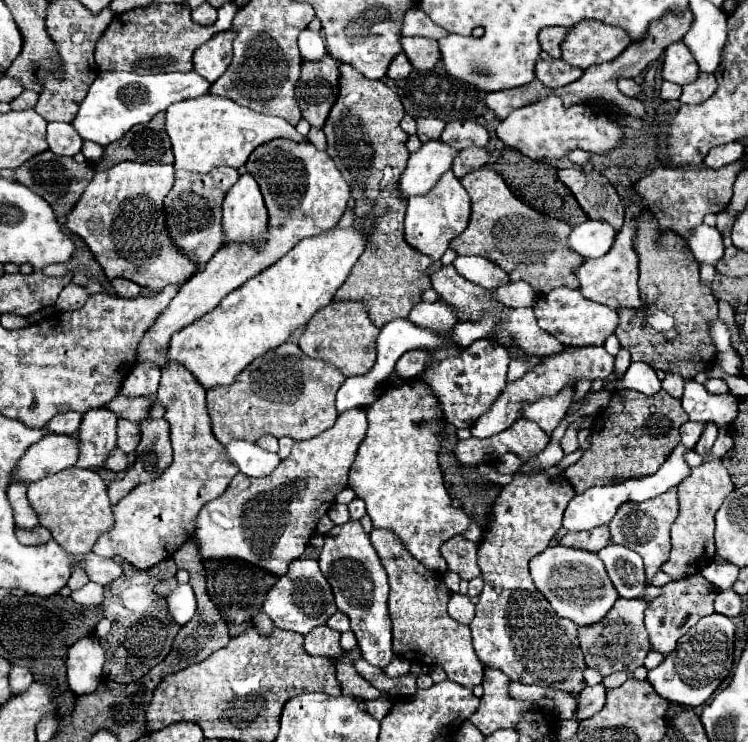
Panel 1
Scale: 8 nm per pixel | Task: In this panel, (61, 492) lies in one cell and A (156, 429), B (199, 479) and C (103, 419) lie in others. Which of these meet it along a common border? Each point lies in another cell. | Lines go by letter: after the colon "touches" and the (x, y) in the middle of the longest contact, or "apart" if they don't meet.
A: touches (108, 496)
B: touches (107, 529)
C: touches (84, 468)

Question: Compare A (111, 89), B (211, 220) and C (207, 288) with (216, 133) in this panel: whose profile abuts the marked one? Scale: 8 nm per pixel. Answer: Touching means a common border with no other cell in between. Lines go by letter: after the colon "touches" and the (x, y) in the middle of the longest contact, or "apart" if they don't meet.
A: touches (185, 99)
B: touches (209, 171)
C: touches (273, 139)

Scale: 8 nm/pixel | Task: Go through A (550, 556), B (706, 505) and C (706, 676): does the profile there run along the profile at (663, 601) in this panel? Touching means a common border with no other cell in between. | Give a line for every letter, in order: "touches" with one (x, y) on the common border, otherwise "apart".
A: apart
B: touches (688, 575)
C: touches (704, 616)

